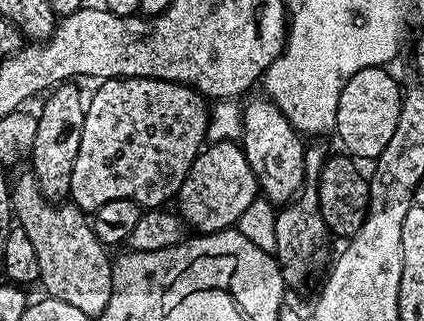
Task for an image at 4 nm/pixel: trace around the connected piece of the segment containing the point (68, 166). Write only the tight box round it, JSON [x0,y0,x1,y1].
[29,81,85,201]

